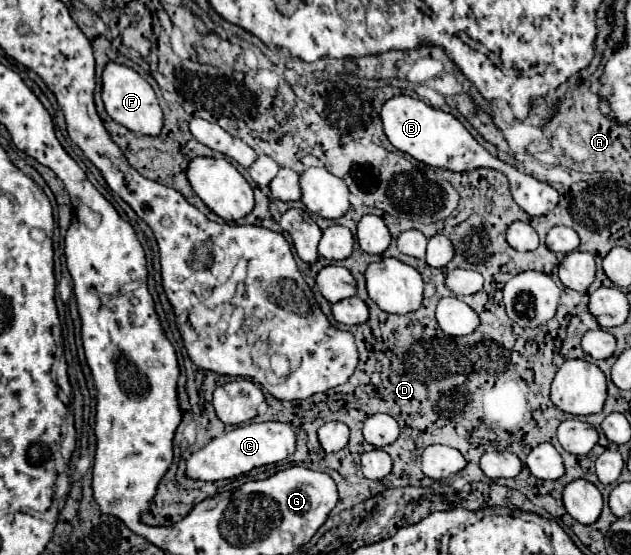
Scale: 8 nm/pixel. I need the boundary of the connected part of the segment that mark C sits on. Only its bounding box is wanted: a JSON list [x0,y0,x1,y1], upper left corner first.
[187,421,295,481]

